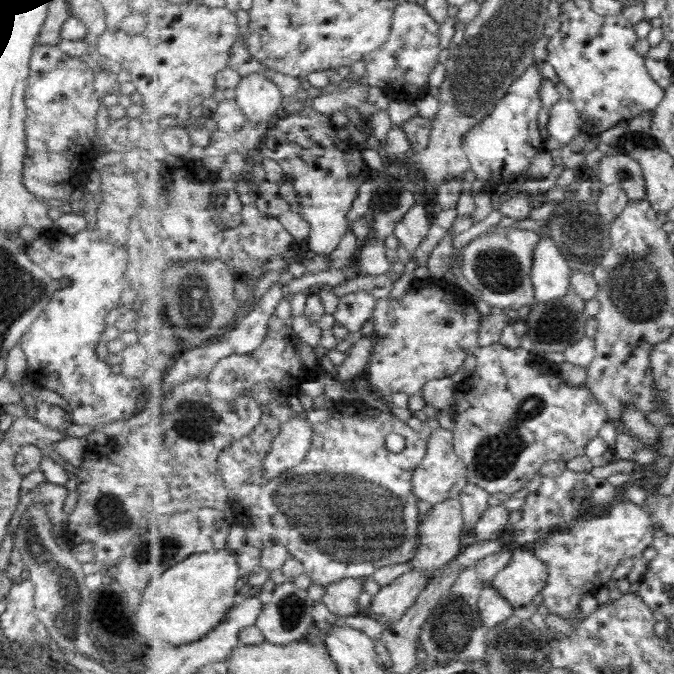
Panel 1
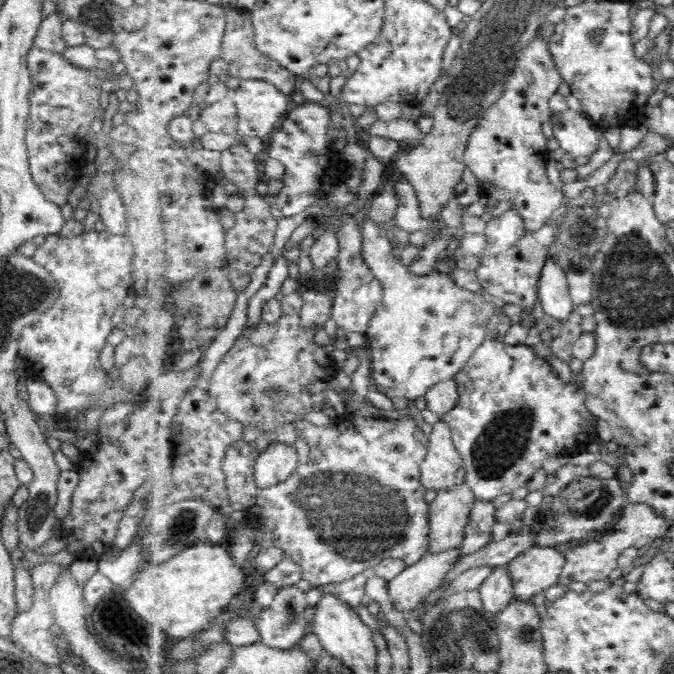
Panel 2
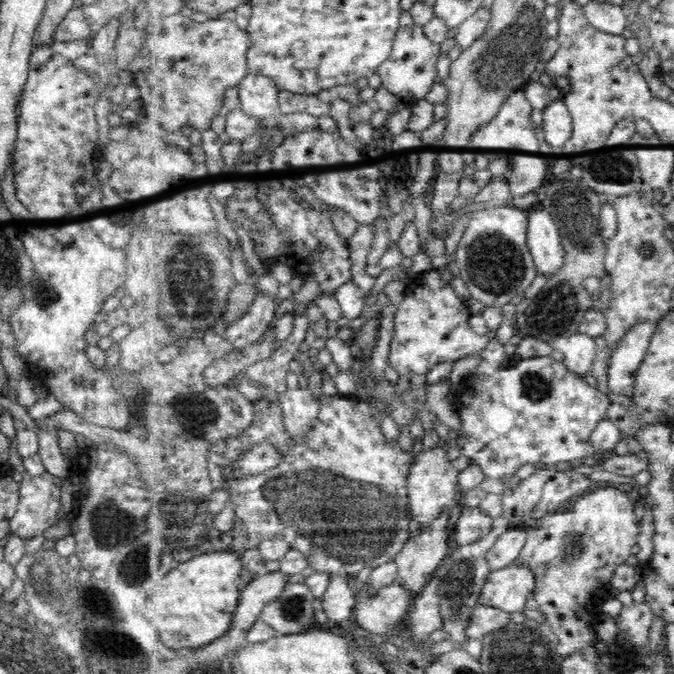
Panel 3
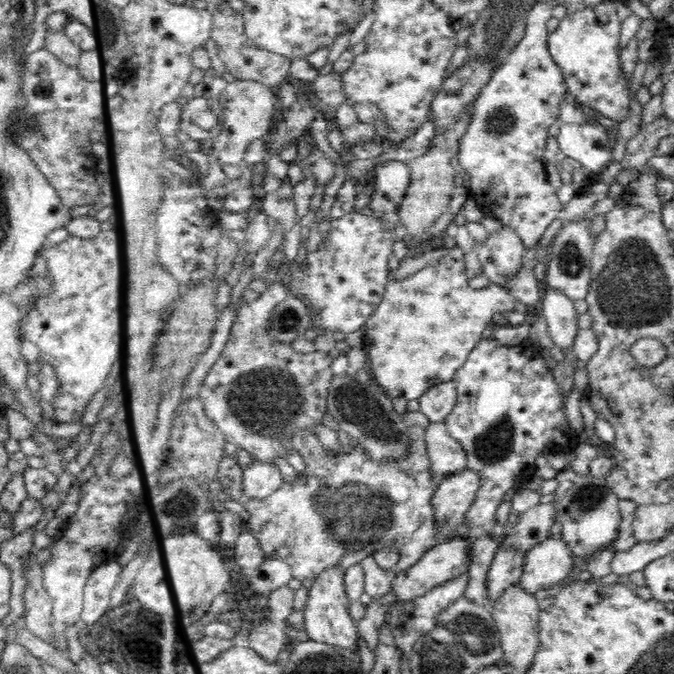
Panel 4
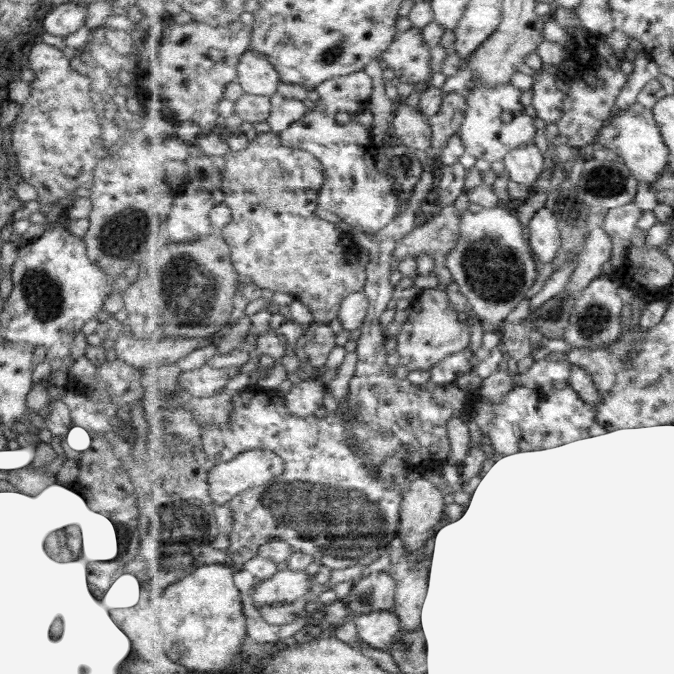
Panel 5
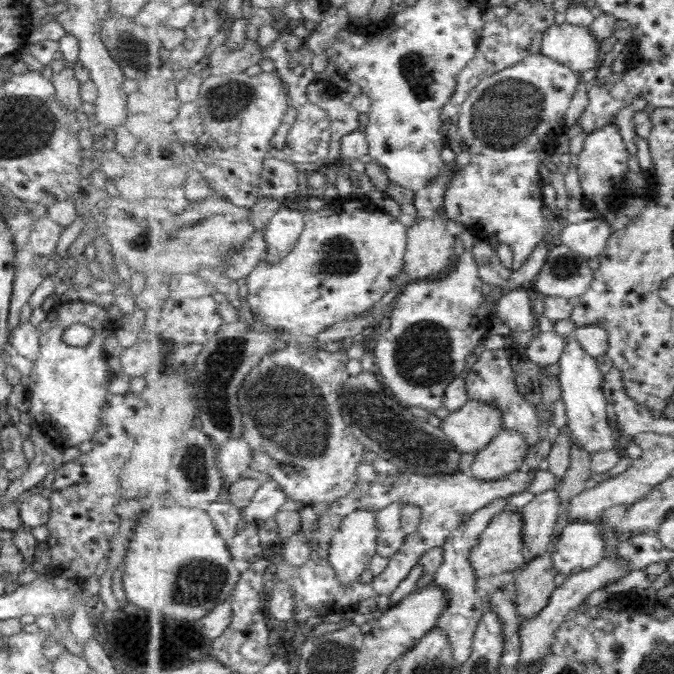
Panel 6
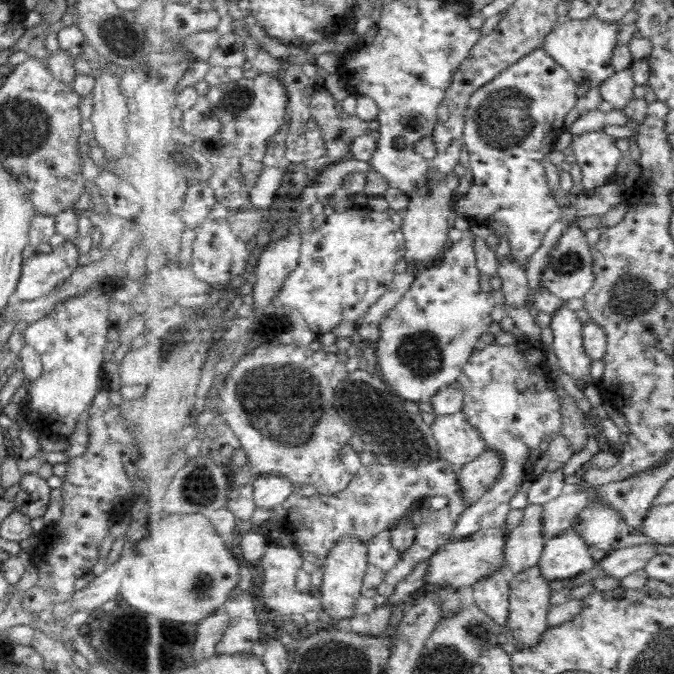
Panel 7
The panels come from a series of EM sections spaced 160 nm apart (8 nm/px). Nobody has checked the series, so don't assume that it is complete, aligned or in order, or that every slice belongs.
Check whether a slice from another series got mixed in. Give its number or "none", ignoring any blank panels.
none

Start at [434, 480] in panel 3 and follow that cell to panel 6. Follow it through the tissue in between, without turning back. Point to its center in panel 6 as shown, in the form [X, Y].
[477, 424]

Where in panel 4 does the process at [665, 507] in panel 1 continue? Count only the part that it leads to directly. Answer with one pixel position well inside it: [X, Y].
[641, 289]

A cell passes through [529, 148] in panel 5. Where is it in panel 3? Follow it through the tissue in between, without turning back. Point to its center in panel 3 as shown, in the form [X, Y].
[530, 171]

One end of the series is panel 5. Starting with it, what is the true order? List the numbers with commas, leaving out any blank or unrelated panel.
5, 3, 1, 2, 4, 7, 6

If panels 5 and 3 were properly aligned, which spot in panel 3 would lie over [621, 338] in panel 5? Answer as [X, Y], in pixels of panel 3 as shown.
[620, 329]

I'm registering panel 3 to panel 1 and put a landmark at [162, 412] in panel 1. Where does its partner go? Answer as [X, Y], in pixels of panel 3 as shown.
[161, 407]

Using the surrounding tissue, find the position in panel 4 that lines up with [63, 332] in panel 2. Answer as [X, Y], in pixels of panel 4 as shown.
[78, 329]

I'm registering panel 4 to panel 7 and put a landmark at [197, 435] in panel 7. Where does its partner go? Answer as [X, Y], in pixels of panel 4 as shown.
[185, 437]

